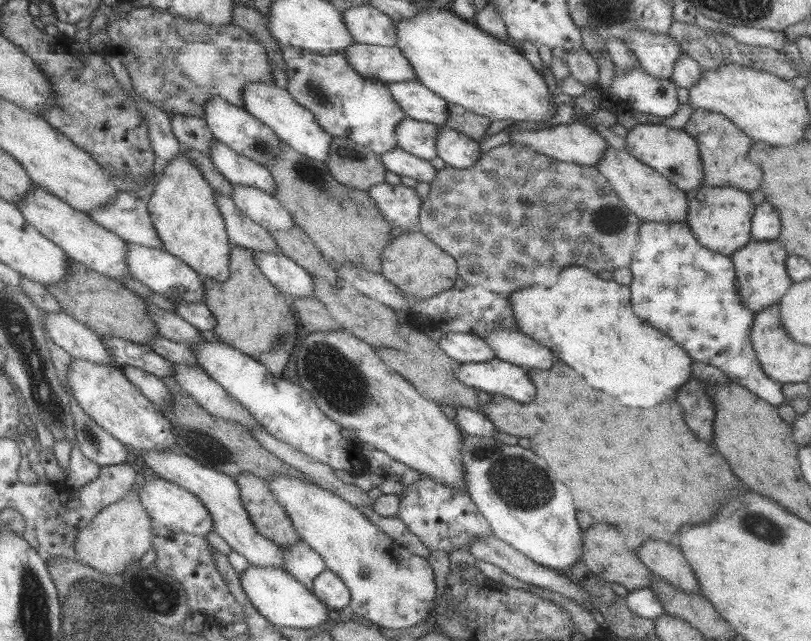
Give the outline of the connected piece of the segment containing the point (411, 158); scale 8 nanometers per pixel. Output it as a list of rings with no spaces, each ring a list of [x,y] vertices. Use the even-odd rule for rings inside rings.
[[[395,146],[383,154],[378,154],[382,165],[399,177],[405,176],[428,185],[435,180],[437,171],[428,160],[409,154]]]

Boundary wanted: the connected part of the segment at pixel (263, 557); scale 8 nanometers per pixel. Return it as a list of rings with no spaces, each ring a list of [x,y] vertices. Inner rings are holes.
[[[142,450],[141,460],[154,472],[154,474],[188,490],[207,509],[213,521],[213,532],[217,533],[223,541],[229,545],[231,551],[237,552],[247,560],[251,566],[261,568],[279,568],[283,570],[283,559],[281,559],[281,548],[275,542],[263,538],[255,531],[242,502],[238,486],[233,477],[213,470],[210,466],[203,466],[193,458],[187,458],[187,454],[175,454],[175,450]]]

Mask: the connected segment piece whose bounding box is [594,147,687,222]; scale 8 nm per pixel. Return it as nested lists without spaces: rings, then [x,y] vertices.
[[[607,147],[594,164],[607,180],[619,200],[641,221],[685,222],[687,214],[686,193],[671,185],[661,174],[639,162],[624,149]]]

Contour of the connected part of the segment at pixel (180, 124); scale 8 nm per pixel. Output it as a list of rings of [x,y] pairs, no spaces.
[[[171,114],[169,123],[172,135],[189,149],[198,150],[208,156],[211,143],[215,140],[204,119],[183,114]]]

